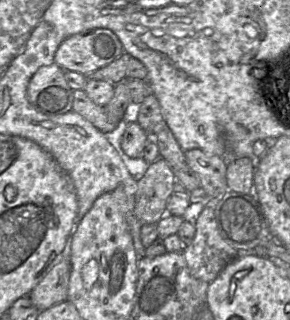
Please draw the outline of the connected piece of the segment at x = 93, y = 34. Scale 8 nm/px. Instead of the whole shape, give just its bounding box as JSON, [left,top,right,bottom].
[54,29,123,75]

